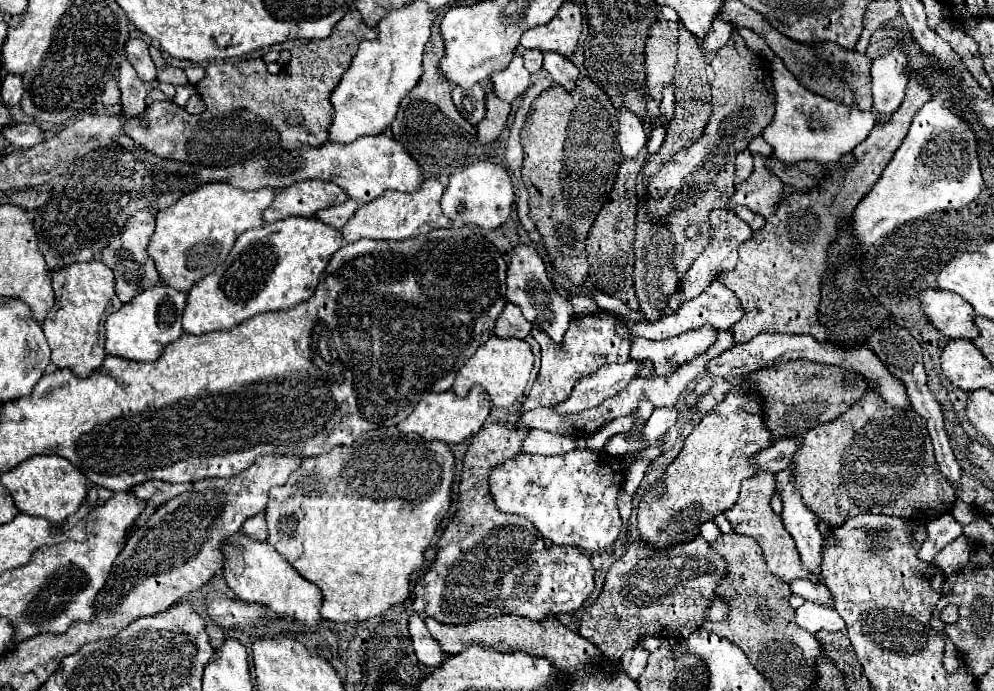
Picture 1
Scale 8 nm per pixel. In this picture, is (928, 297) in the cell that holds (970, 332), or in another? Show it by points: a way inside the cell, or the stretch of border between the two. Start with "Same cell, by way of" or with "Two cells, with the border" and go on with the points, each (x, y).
Same cell, by way of (958, 321)

